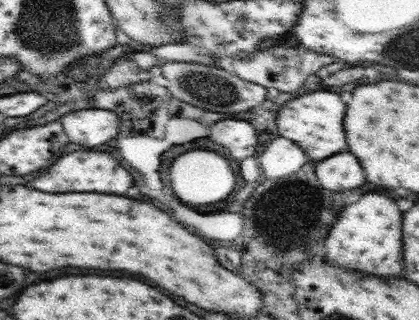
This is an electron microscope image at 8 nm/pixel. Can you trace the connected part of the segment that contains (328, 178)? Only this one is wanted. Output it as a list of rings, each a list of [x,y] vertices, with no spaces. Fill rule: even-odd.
[[[340,152],[336,156],[330,156],[328,160],[317,161],[315,166],[320,184],[334,192],[358,188],[366,182],[364,168],[350,152]]]

